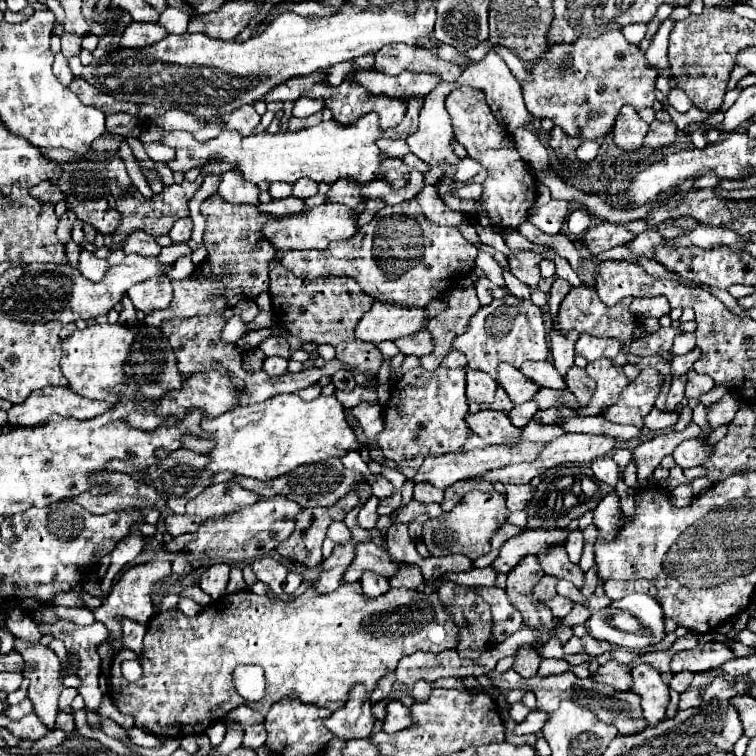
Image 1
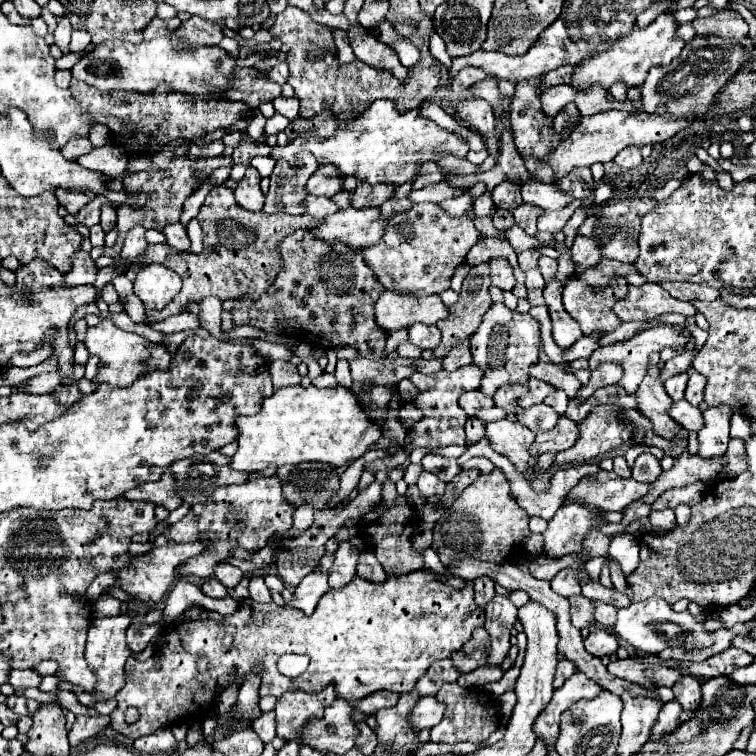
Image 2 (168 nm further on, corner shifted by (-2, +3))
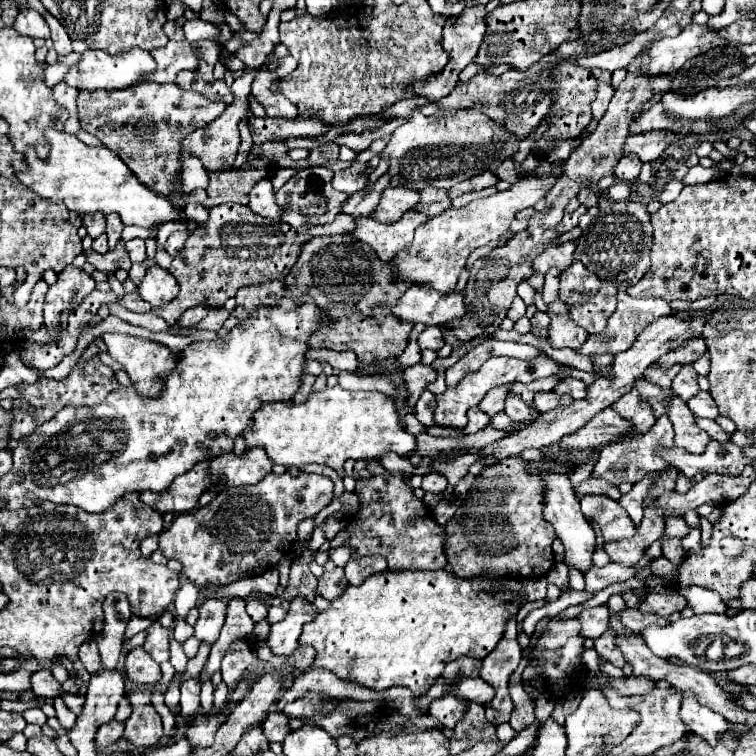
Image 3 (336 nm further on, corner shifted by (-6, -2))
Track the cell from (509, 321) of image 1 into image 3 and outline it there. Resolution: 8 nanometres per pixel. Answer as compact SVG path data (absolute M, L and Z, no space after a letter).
M488 391L478 407L488 415L496 415L496 413L500 413L504 409L504 399L498 399L498 397L500 397L498 391Z

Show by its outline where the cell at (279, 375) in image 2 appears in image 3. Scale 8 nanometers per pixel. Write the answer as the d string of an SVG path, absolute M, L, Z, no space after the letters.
M302 375L302 379L300 379L300 387L298 387L298 391L296 391L296 395L294 395L294 399L292 401L296 401L296 403L302 403L304 399L308 399L308 395L310 395L310 391L312 391L312 383L314 383L314 375Z

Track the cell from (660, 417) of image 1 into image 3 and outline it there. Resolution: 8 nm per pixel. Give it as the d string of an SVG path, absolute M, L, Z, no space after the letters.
M696 419L696 425L700 427L700 429L704 429L712 439L716 439L716 441L728 441L730 439L730 435L728 433L724 433L720 427L718 427L718 423L716 421L712 421L712 419Z

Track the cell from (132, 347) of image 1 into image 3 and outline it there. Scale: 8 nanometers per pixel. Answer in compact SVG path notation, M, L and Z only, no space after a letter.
M104 333L102 341L106 343L108 355L124 367L124 371L128 373L128 377L132 381L132 387L140 395L148 395L148 397L160 395L162 379L168 377L170 371L176 367L176 359L170 355L170 349L166 345L148 341L148 339L140 339L140 337L132 337L132 335L122 335L122 333Z

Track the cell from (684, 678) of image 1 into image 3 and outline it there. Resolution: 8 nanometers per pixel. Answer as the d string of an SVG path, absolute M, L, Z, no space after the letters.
M682 693L680 719L684 721L690 733L702 737L708 745L716 745L728 731L728 721L712 709L700 705L694 693Z

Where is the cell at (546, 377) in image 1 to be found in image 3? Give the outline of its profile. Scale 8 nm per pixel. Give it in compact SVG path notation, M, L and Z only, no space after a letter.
M564 377L564 379L558 381L558 385L554 387L554 391L556 391L558 395L568 393L568 395L574 397L574 399L582 399L582 397L586 395L586 385L584 385L582 381L574 379L574 377Z

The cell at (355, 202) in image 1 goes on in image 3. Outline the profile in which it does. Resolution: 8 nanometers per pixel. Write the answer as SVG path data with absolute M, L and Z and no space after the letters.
M388 187L384 189L378 209L372 213L372 217L380 223L394 223L402 217L402 213L414 209L416 203L418 203L418 193L414 189Z

